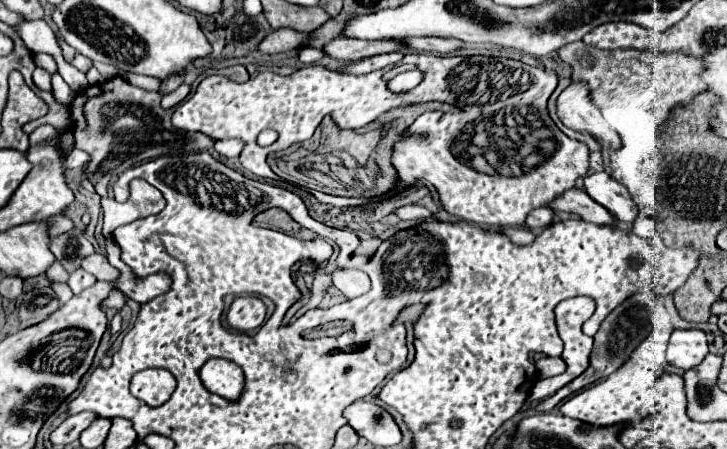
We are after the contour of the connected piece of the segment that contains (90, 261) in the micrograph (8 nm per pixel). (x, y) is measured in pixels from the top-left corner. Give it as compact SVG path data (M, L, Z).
M92 253L86 257L86 265L82 265L88 273L92 273L96 279L102 281L116 281L120 277L120 271L108 263L108 259L102 253Z

